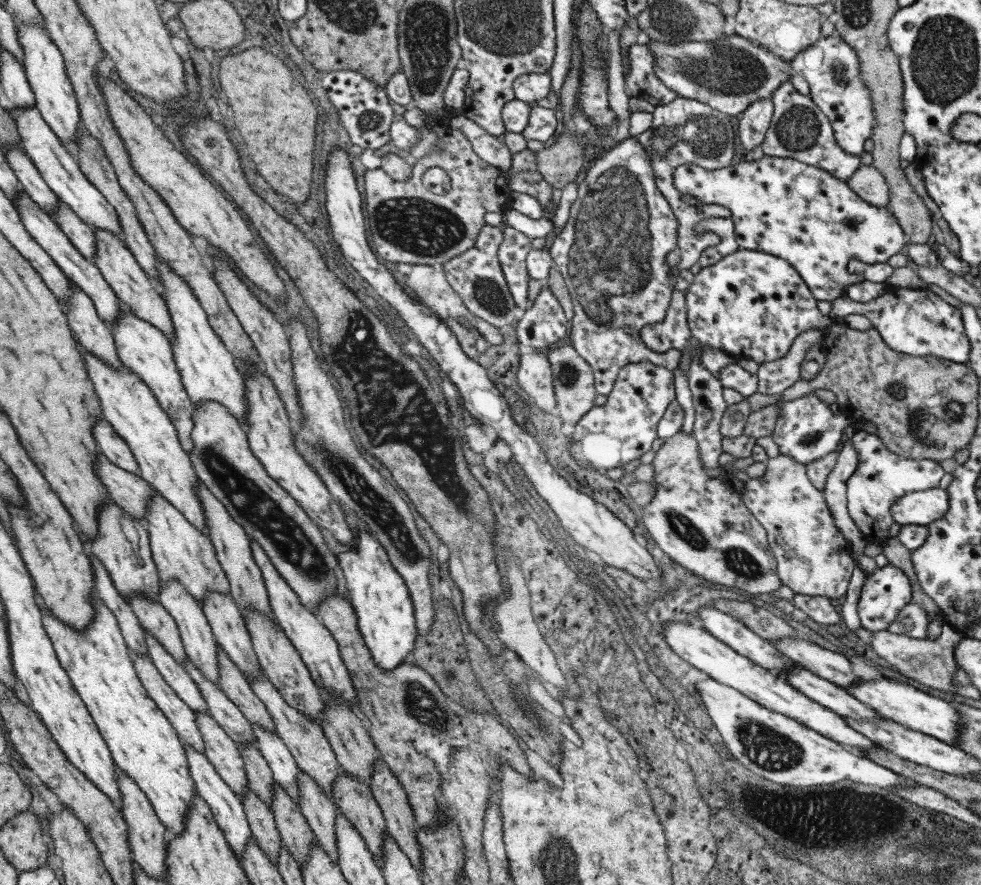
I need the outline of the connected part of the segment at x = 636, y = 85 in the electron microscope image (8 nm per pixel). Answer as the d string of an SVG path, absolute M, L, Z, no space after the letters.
M645 40L628 46L628 59L630 70L625 76L625 85L631 98L650 100L654 107L676 100L679 94L664 86L664 82L654 75L656 57Z

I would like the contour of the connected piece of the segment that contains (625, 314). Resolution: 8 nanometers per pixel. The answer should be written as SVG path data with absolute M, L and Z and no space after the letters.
M634 137L627 138L625 141L618 143L615 147L610 149L606 155L600 155L600 159L592 165L591 169L586 172L586 178L578 188L577 197L572 203L569 219L563 226L555 239L550 243L549 253L553 258L553 262L558 265L559 271L565 280L568 287L574 308L576 309L572 321L572 328L570 328L570 340L576 352L586 360L592 367L595 378L595 389L600 394L610 394L613 389L618 373L623 366L636 362L653 362L658 366L666 367L673 371L679 366L681 361L681 352L678 349L670 349L666 352L659 353L649 349L641 339L640 330L642 327L660 323L666 316L668 307L670 306L671 294L674 290L675 279L669 279L671 274L671 267L666 263L666 256L668 252L672 252L677 248L677 228L678 221L671 209L670 203L664 198L664 195L658 190L654 178L654 170L652 170L652 161L648 156L646 149L640 144L638 139Z

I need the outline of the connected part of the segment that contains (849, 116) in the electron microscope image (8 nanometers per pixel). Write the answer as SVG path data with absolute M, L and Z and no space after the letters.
M834 33L828 38L822 37L794 57L788 70L792 75L802 76L810 85L808 96L828 118L838 146L848 154L860 157L863 153L863 143L873 135L875 122L870 93L860 78L860 66L854 48L850 48L850 44L846 44Z

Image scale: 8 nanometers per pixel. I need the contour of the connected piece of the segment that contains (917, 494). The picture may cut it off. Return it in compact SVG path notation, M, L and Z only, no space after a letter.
M940 487L928 490L915 490L899 498L891 508L890 514L896 524L930 525L949 509L947 490Z

